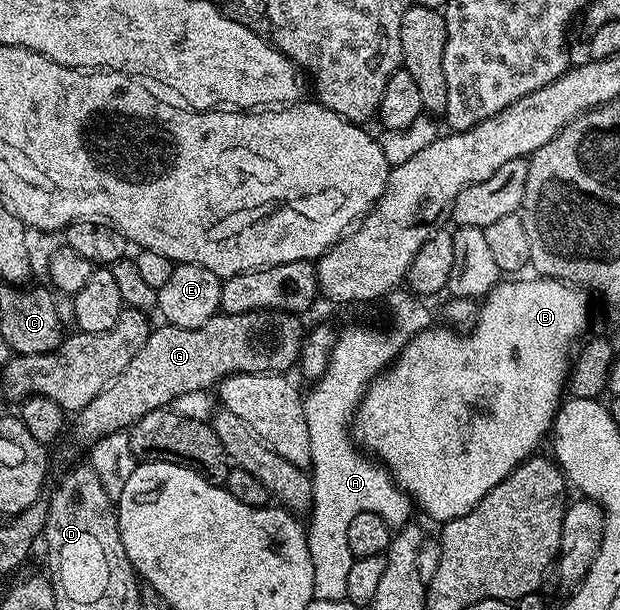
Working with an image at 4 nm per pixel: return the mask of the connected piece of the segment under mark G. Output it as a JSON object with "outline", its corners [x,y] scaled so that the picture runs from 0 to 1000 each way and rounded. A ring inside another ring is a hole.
{"outline":[[[415,507],[374,516],[353,511],[329,536],[305,539],[266,530],[244,538],[232,569],[219,575],[213,595],[142,667],[124,679],[126,716],[137,726],[160,723],[168,713],[208,705],[227,684],[266,670],[303,641],[339,641],[358,620],[376,611],[453,611],[474,605],[487,574],[490,538],[473,513]]]}

